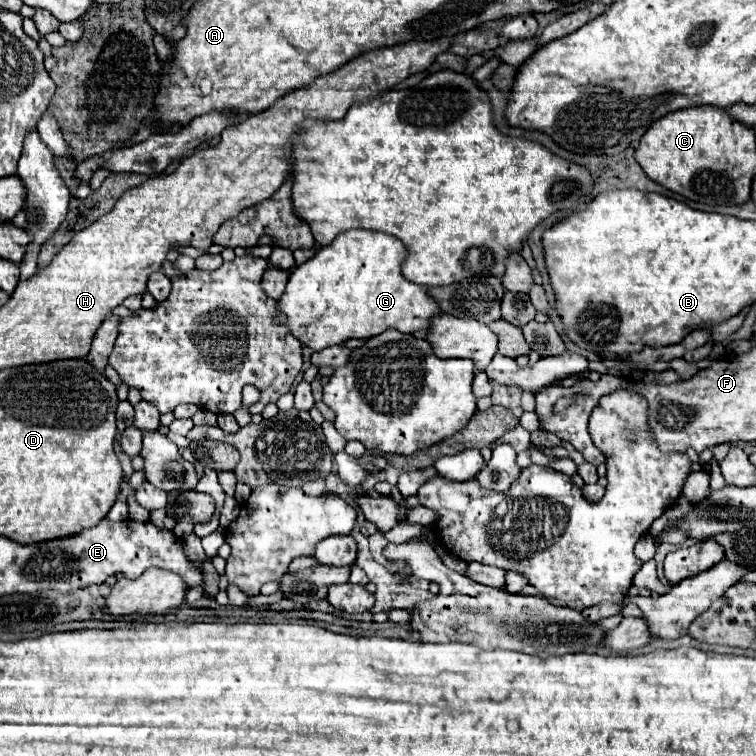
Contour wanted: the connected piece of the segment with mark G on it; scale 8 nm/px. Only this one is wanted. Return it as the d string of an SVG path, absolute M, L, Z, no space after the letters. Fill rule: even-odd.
M348 230L334 238L332 244L322 246L312 260L294 268L282 300L278 300L276 310L286 316L286 326L300 340L300 344L320 352L332 344L344 344L350 338L370 338L378 336L384 330L398 330L412 334L416 330L428 330L430 318L440 312L438 304L426 294L424 286L408 282L402 278L400 264L406 256L404 244L384 232L372 230Z

